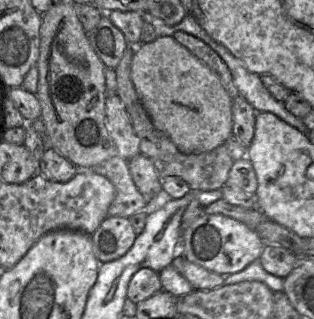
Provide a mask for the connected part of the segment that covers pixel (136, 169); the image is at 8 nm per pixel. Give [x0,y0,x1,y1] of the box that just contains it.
[128,153,162,202]

